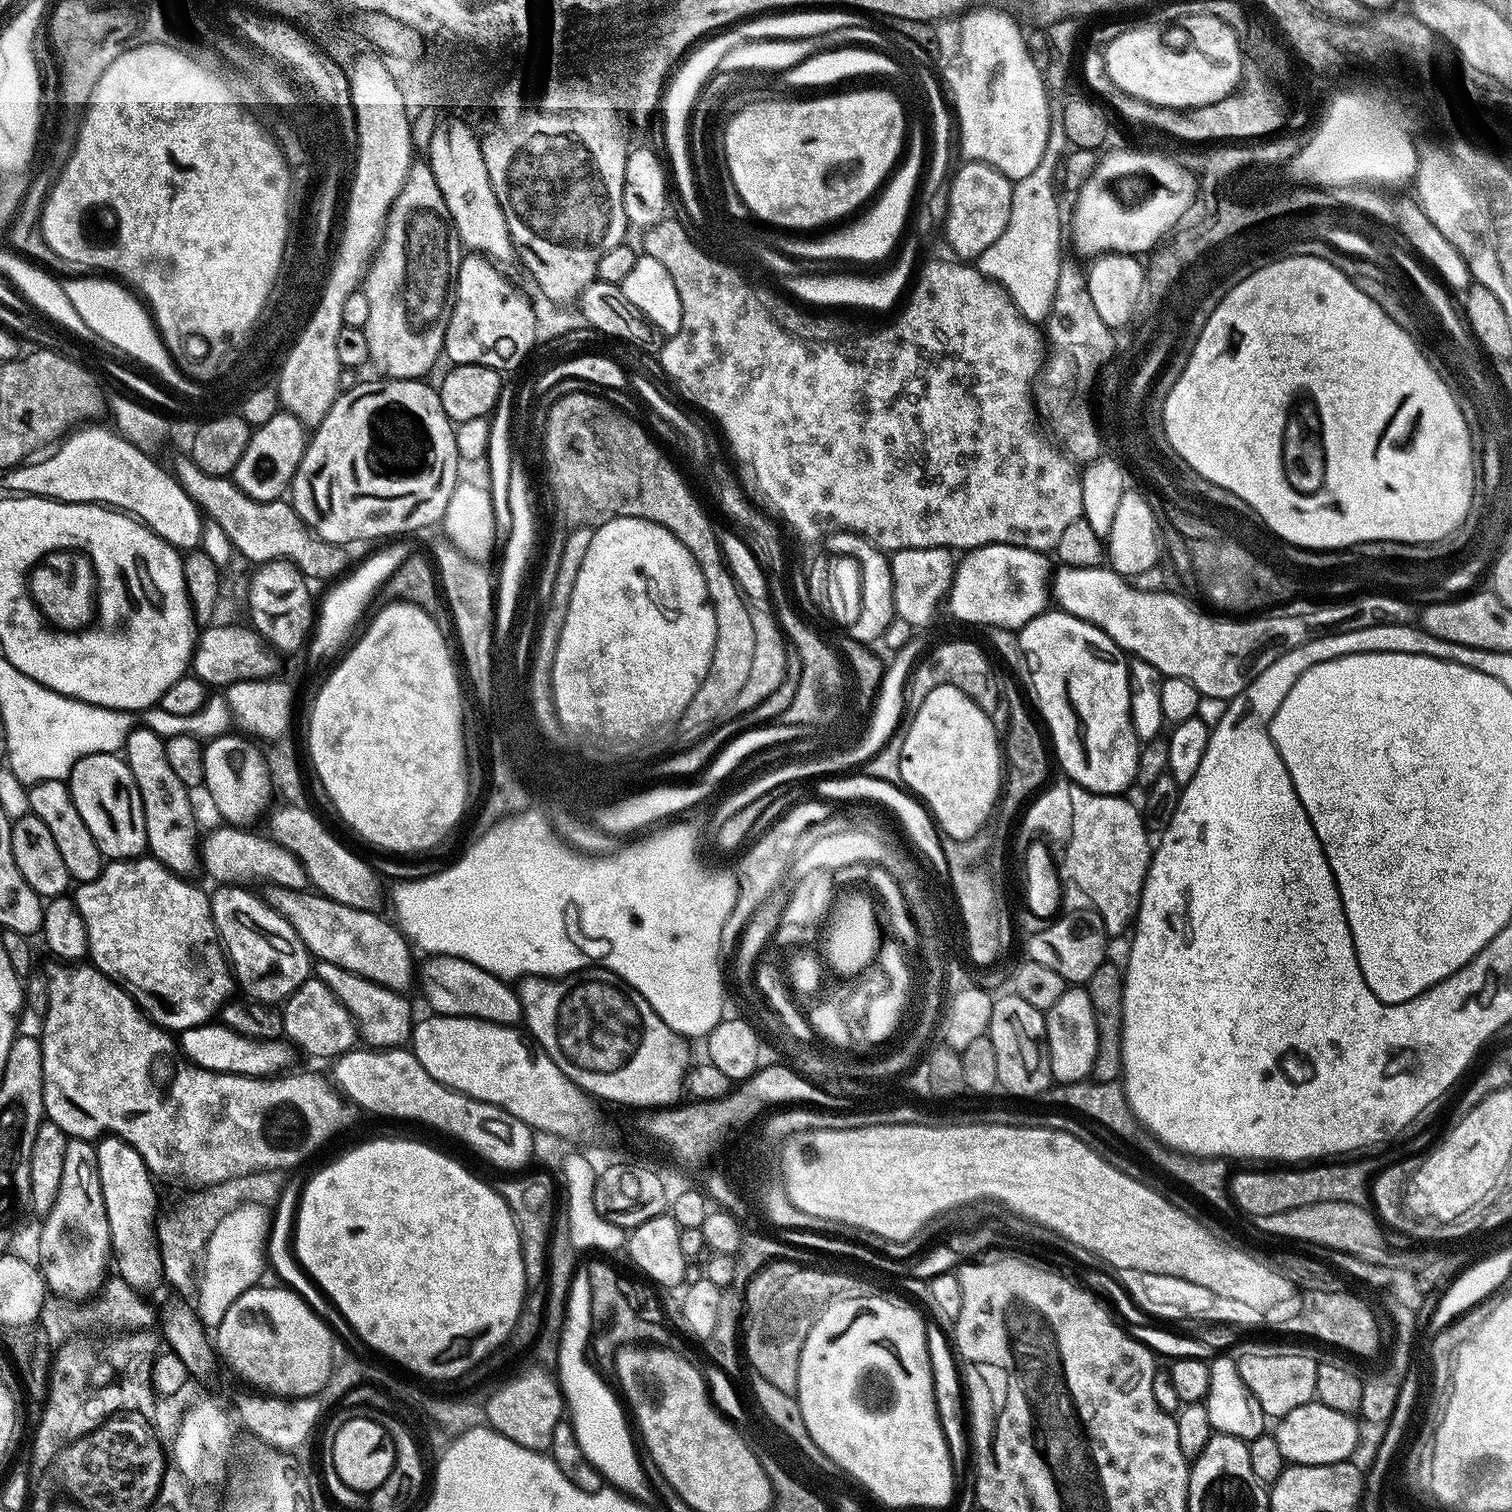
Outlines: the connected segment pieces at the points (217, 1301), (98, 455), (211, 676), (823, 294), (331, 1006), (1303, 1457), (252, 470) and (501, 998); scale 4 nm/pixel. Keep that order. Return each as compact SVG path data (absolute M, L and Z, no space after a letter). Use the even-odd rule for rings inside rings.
M244 1204L227 1214L226 1218L222 1219L222 1222L218 1222L213 1233L210 1234L209 1241L206 1242L204 1251L198 1260L200 1277L195 1277L194 1280L194 1291L196 1290L194 1311L205 1329L215 1330L222 1322L226 1310L233 1305L234 1300L261 1283L260 1275L263 1274L264 1268L266 1272L266 1241L269 1231L269 1209L263 1204Z
M80 426L71 434L65 435L55 449L57 452L45 458L44 476L36 480L35 495L47 496L50 500L62 500L65 504L102 504L147 524L157 536L161 536L177 550L199 549L205 521L200 509L188 497L175 475L169 469L167 472L158 461L151 460L139 443L131 444L111 427L88 427L92 426Z
M216 622L205 627L197 635L196 645L192 651L191 675L197 676L204 685L216 690L227 689L229 684L237 684L240 680L272 678L277 675L277 653L259 632L255 630L243 632L236 624L220 623Z
M907 237L904 242L906 248L897 253L898 258L886 271L872 276L852 276L850 274L830 274L828 276L802 276L798 274L789 277L785 282L787 290L794 294L797 301L805 305L814 306L846 306L848 308L862 308L882 312L890 309L896 302L901 301L905 295L911 280L913 279L918 263L918 242L914 238ZM800 299L800 300L799 300ZM808 303L808 304L807 304Z
M317 978L305 980L294 994L283 1001L282 1019L284 1036L292 1039L308 1056L329 1056L335 1058L353 1051L358 1044L356 1018L348 1012L330 986Z
M1313 1402L1290 1410L1290 1414L1279 1417L1280 1424L1274 1429L1278 1450L1282 1450L1285 1461L1294 1464L1333 1464L1347 1460L1353 1454L1356 1443L1360 1440L1360 1428L1353 1417L1346 1412L1330 1410L1330 1406Z
M281 410L274 418L270 418L270 422L253 431L246 446L246 454L242 454L238 466L231 474L231 479L247 496L258 502L279 500L289 491L300 459L304 457L305 447L305 425L301 424L297 416Z
M429 955L424 964L424 996L437 1016L469 1016L475 1020L489 1020L495 1024L521 1023L524 1010L515 987L507 979L490 974L474 962L453 956Z

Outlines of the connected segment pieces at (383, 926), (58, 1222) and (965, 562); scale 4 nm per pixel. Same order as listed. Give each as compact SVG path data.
M272 886L267 891L266 899L272 909L282 913L290 926L294 926L298 938L302 938L313 957L332 962L392 992L408 992L407 988L412 984L413 949L391 919L383 920L376 910L342 906L312 890L285 890Z
M69 1139L58 1198L40 1225L39 1267L44 1273L45 1285L61 1297L91 1297L103 1285L109 1271L107 1268L110 1268L112 1235L106 1218L106 1206L102 1198L102 1186L98 1182L95 1159L93 1141Z
M987 544L981 548L965 551L961 556L964 557L961 560L959 557L955 565L952 586L948 589L946 597L946 608L948 604L948 612L954 619L961 620L964 624L984 624L983 626L988 628L1002 627L1019 630L1026 622L1030 622L1045 611L1044 602L1050 596L1049 557L1045 553L1018 546Z

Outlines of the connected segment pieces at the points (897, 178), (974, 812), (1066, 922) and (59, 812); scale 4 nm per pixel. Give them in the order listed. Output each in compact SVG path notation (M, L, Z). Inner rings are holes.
M916 128L913 132L911 129L903 162L889 177L873 204L860 214L862 215L860 218L855 217L850 222L853 222L850 226L833 229L834 232L824 242L818 242L815 246L810 240L786 238L780 244L781 252L796 260L806 258L808 260L846 260L848 262L876 262L884 259L891 251L892 254L895 251L894 246L903 237L902 230L906 224L914 192L918 190L925 156L925 133L923 136L920 129Z
M938 686L938 690L930 690L930 694L926 694L926 698L922 702L922 706L918 706L911 713L912 721L909 722L908 728L904 732L905 741L902 742L902 754L900 760L900 769L902 770L903 787L907 789L912 796L919 798L926 805L928 811L932 815L932 819L938 825L939 831L945 837L948 836L955 842L963 842L970 839L982 831L985 827L988 815L993 815L994 809L998 804L998 797L1002 791L1002 740L998 735L998 728L992 725L993 717L987 712L983 712L970 698L966 698L966 694L962 694L962 690L958 690L954 686Z
M1094 910L1072 912L1069 916L1060 914L1051 922L1040 926L1040 929L1028 940L1027 959L1062 974L1069 985L1084 986L1092 979L1094 972L1106 961L1109 955L1110 937L1104 930L1104 923Z
M39 780L31 785L28 788L28 810L31 815L42 818L42 823L49 828L54 843L62 853L62 863L73 881L85 884L98 878L106 857L98 850L98 842L94 842L94 834L90 834L86 822L82 822L82 814L78 814L78 806L74 806L74 798L65 781Z

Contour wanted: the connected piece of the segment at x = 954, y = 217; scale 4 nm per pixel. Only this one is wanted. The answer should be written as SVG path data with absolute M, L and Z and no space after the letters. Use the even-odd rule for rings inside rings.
M964 162L954 176L955 172L950 180L949 202L942 229L948 235L948 244L957 252L957 257L978 258L986 246L990 246L990 242L1006 230L1006 222L1010 222L1013 181L983 162Z

